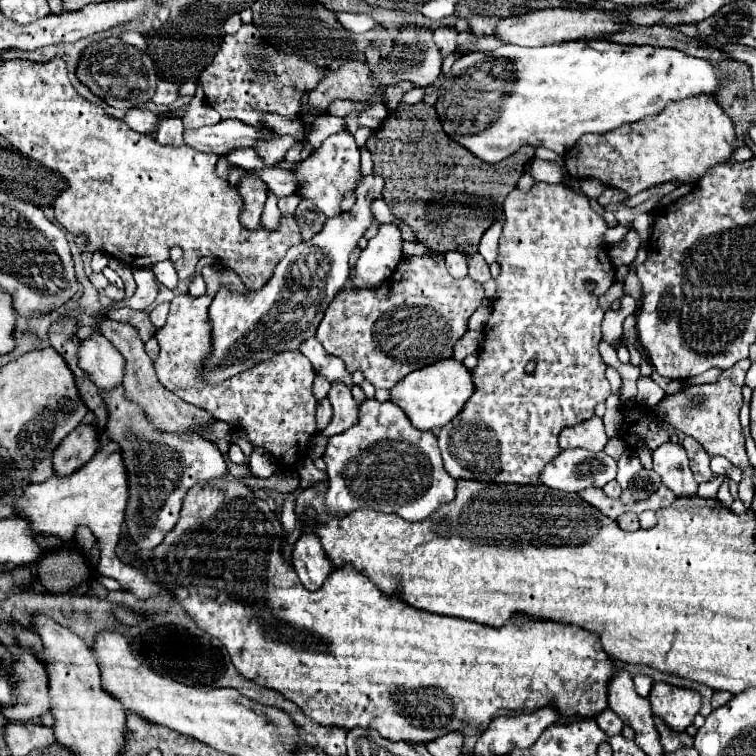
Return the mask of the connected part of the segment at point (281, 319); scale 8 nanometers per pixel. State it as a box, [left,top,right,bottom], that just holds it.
[201,173,385,385]

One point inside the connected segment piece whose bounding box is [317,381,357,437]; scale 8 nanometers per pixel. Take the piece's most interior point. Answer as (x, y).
(344, 406)

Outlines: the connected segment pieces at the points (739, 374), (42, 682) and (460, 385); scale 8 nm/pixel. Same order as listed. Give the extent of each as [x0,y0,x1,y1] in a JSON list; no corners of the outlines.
[[651,359,755,505],[3,649,51,721],[391,359,473,431]]

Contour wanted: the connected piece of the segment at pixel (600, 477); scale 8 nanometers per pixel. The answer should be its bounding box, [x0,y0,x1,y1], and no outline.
[541,449,617,491]

